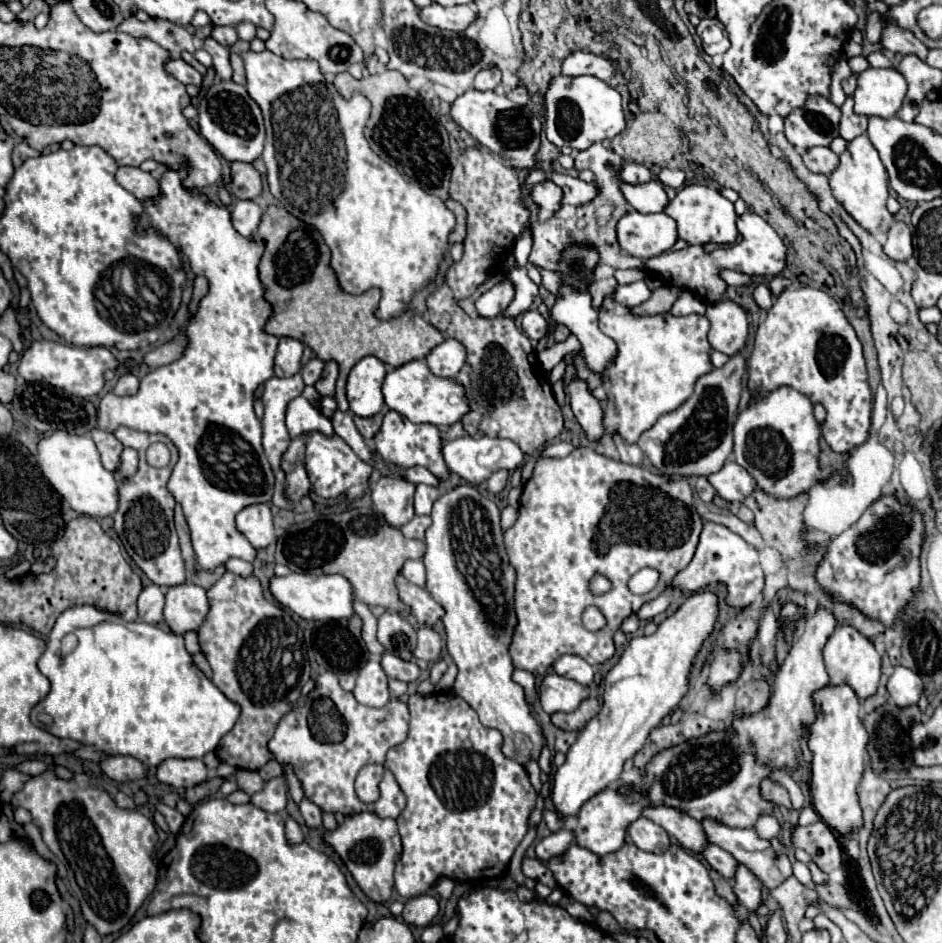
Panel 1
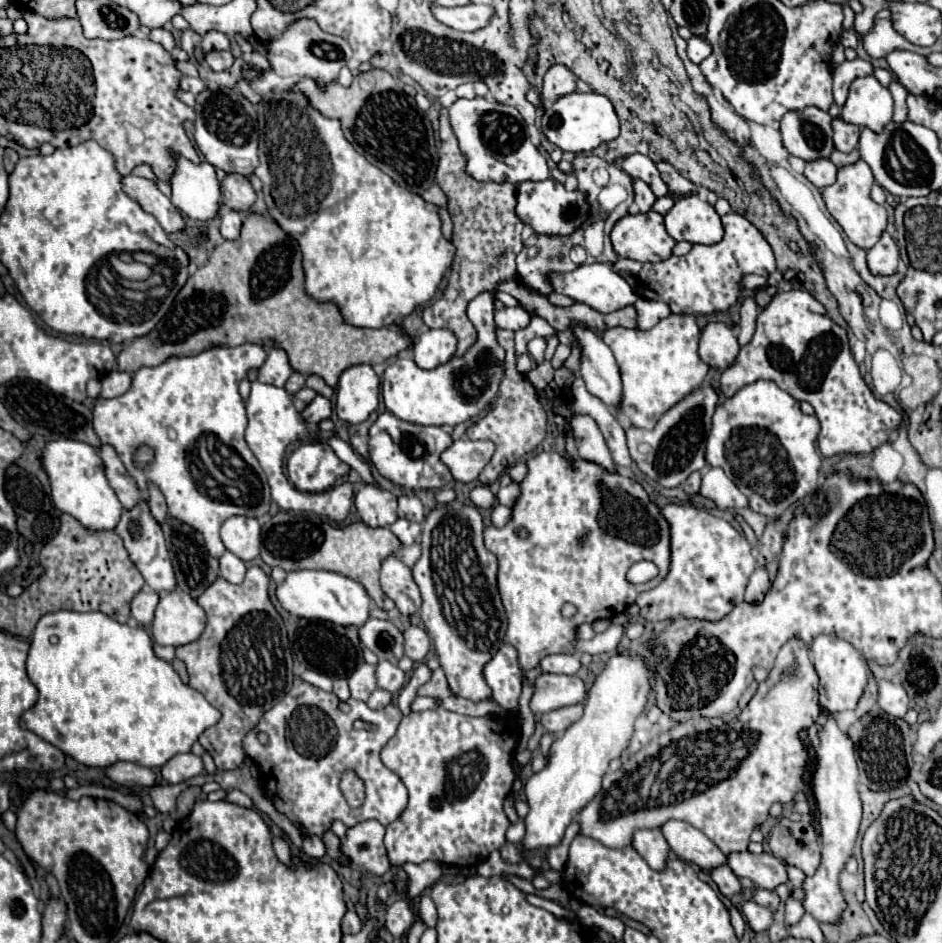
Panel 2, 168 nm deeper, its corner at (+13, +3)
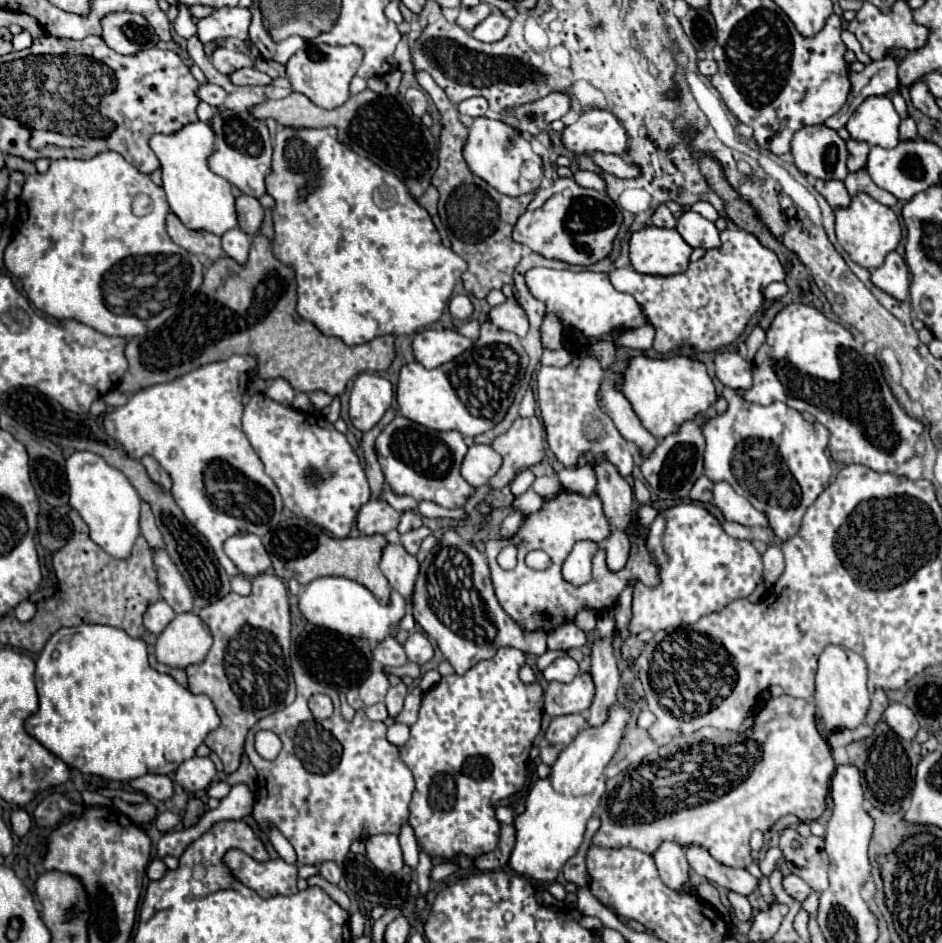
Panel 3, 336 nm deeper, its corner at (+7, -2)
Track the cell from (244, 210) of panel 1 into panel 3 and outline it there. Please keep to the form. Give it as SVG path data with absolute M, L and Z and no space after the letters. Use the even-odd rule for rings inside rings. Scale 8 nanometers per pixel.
M233 228L233 230L225 232L221 240L223 240L223 250L225 250L227 256L235 258L237 262L247 260L247 254L249 254L249 248L251 248L251 236L249 234L245 234L239 228Z

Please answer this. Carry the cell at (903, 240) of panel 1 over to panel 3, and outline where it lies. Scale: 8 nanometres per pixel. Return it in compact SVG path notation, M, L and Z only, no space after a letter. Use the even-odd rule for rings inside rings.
M895 250L885 256L885 262L871 270L871 282L883 292L891 294L897 300L907 300L909 296L909 268L901 254Z

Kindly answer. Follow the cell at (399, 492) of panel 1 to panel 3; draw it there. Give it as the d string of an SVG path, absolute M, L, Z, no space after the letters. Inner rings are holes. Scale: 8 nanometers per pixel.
M373 496L367 504L361 506L357 516L357 528L363 534L387 534L389 530L397 528L399 518L401 512L397 512L387 502Z

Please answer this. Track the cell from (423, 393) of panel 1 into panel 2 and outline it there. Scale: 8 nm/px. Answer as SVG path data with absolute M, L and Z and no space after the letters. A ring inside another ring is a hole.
M477 295L467 315L477 329L477 341L465 351L463 357L453 355L447 363L427 371L415 365L413 359L395 359L383 373L383 401L385 407L403 421L419 425L449 425L455 427L477 417L499 393L499 385L505 377L505 349L497 345L495 323L493 323L493 295Z

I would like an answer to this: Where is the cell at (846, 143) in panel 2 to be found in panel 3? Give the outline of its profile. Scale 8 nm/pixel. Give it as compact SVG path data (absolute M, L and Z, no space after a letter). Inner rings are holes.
M853 138L847 140L847 150L849 150L849 158L847 158L847 168L849 170L859 170L867 164L867 154L869 154L869 144L867 142L857 142Z

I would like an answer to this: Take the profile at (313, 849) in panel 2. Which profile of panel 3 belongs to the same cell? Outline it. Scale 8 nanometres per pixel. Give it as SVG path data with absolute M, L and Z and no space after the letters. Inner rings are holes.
M327 860L327 862L321 862L317 868L319 868L319 874L321 874L323 878L327 878L329 882L333 882L333 884L337 884L337 882L341 880L341 874L343 874L343 872L341 872L339 864Z

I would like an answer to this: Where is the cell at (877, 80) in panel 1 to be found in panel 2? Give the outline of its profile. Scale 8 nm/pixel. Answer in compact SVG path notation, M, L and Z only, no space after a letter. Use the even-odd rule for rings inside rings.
M873 75L859 77L851 83L849 97L841 109L843 121L881 133L881 129L891 121L891 115L893 97Z

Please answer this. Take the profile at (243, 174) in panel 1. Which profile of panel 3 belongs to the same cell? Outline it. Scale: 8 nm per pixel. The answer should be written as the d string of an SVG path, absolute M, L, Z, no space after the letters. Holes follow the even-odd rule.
M241 194L235 200L235 208L237 208L237 222L239 228L251 236L255 236L259 232L259 226L263 222L263 206L259 204L257 198Z

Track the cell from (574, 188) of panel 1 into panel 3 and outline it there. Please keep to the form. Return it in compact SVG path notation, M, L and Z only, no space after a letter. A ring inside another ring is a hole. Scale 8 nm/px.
M485 116L473 118L467 142L463 146L463 156L475 176L483 178L489 186L505 196L521 196L533 192L543 180L543 160L533 152L529 136L501 120L491 120Z

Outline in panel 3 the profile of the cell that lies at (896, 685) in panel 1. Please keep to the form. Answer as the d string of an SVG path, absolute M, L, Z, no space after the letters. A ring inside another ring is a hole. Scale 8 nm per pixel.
M891 702L889 708L885 710L885 722L899 734L899 738L903 740L913 740L917 730L919 730L919 722L915 720L915 714L909 706L905 706L903 702Z

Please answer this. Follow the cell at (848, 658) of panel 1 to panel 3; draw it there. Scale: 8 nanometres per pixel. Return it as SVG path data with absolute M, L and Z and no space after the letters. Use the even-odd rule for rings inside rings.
M829 644L819 656L819 670L815 678L815 702L819 716L829 730L857 728L865 722L871 694L867 690L867 664L865 660L841 646Z

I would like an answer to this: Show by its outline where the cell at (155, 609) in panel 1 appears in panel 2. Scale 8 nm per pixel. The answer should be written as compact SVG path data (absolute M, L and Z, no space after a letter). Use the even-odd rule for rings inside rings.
M141 589L131 603L131 615L135 617L135 621L139 625L149 625L153 621L153 613L155 613L157 603L159 603L159 595L155 591Z

